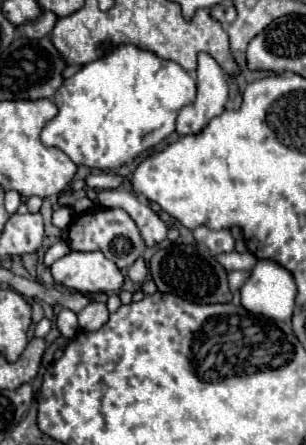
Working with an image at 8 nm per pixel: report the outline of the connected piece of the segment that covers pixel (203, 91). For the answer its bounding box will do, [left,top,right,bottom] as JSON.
[177,52,229,136]

